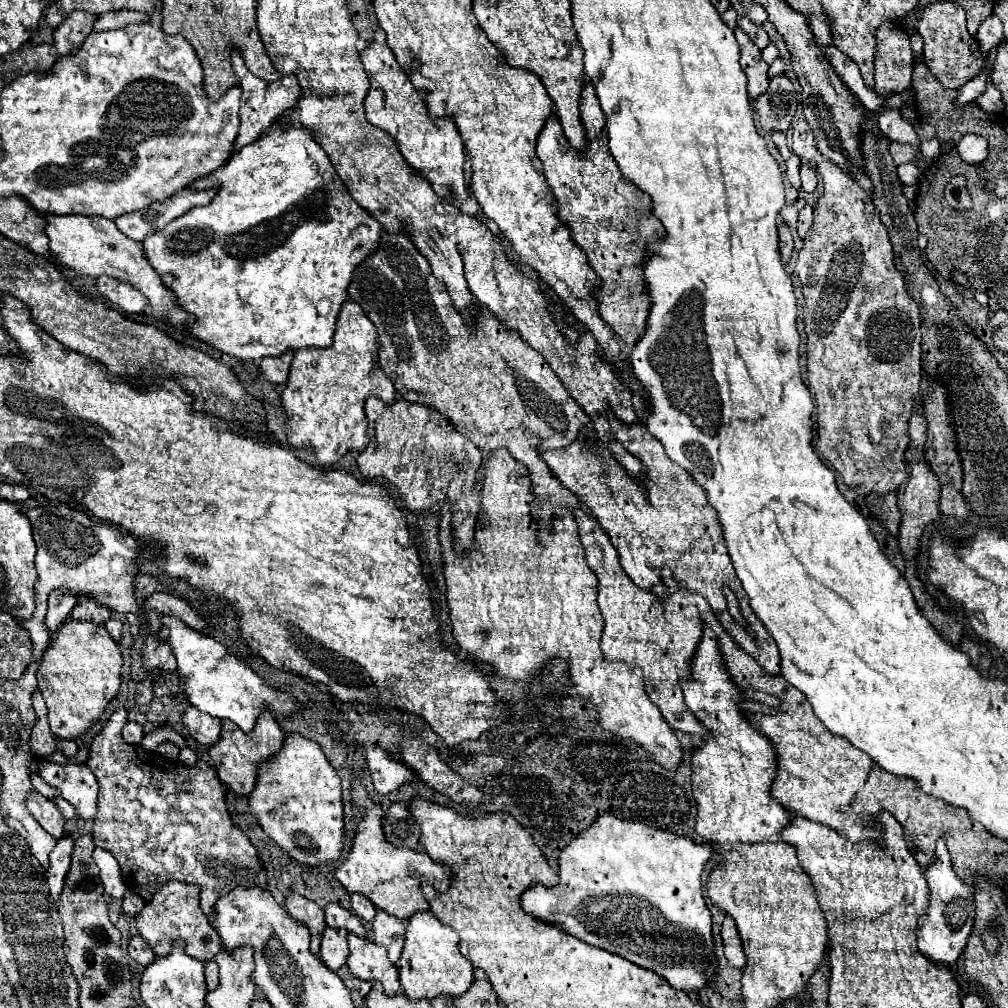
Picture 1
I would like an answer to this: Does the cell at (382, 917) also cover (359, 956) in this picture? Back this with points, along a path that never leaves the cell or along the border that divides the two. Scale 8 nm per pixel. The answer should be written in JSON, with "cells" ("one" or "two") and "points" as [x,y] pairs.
{"cells":"two","points":[[370,937],[374,942],[376,942],[376,944],[383,944],[388,949],[388,958],[391,960],[391,963],[397,964]]}

